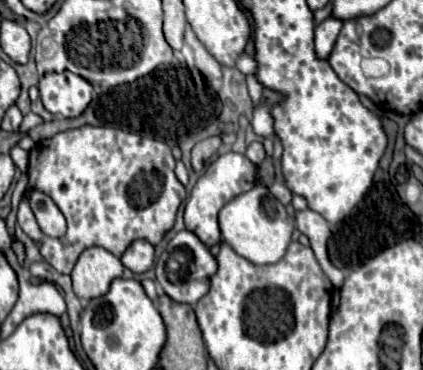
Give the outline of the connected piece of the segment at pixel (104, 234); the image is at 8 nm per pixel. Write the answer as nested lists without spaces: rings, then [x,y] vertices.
[[[83,126],[80,130],[60,132],[54,138],[40,140],[30,150],[28,186],[54,200],[54,204],[68,220],[68,232],[62,240],[44,236],[30,210],[30,204],[24,200],[17,209],[17,223],[34,242],[40,242],[40,254],[44,256],[44,260],[62,274],[70,274],[78,256],[92,246],[102,246],[114,256],[122,256],[128,244],[138,238],[148,240],[156,246],[164,238],[164,234],[174,226],[176,212],[182,200],[186,198],[186,190],[174,174],[174,164],[176,162],[168,144],[158,142],[154,138],[144,138],[140,134],[124,132],[120,128]]]

